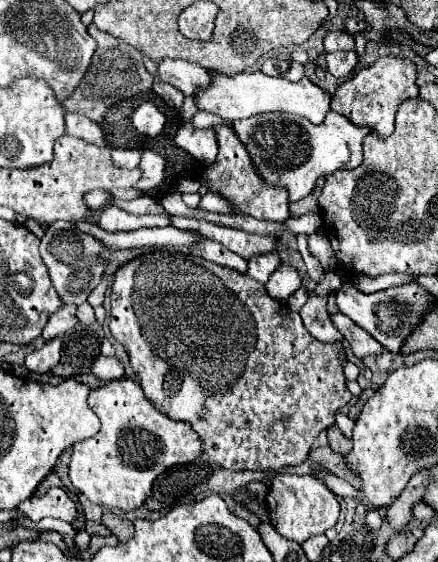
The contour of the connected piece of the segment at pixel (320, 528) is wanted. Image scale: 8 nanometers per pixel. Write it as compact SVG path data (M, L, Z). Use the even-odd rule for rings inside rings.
M279 475L273 479L271 489L265 499L267 511L271 511L271 525L285 539L303 543L309 537L322 535L326 530L335 527L339 519L339 502L337 495L331 493L321 481L311 475Z

